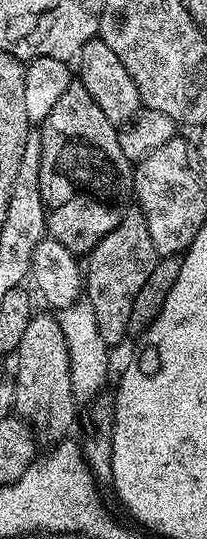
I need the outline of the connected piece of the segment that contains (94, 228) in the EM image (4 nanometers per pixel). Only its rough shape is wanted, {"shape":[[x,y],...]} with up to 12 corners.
{"shape":[[79,80],[40,128],[48,235],[88,254],[134,165]]}

